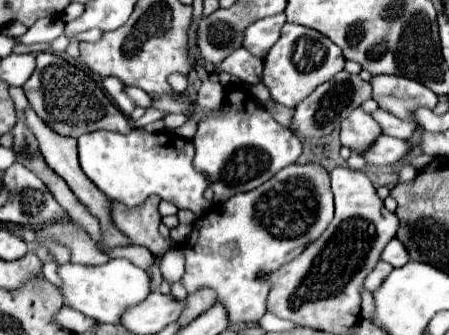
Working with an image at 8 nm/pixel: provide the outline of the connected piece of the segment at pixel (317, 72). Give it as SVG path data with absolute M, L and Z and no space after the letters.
M286 23L282 27L280 39L264 57L262 83L268 87L276 103L282 103L286 107L296 107L318 85L330 81L342 69L344 69L344 57L340 49L332 41L328 41L328 37L324 37L320 31L296 23Z

